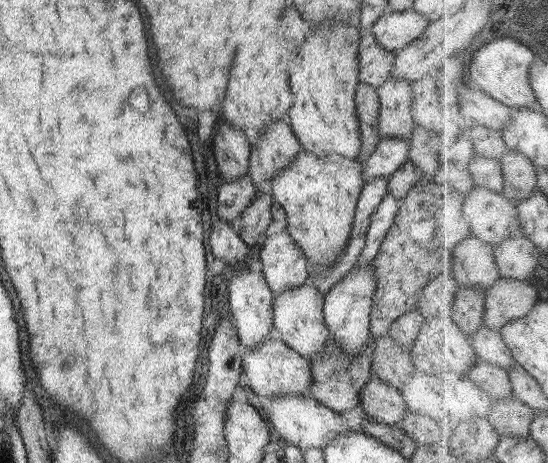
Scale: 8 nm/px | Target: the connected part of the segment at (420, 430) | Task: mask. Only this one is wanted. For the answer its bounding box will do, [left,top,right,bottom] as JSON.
[395,412,453,444]

